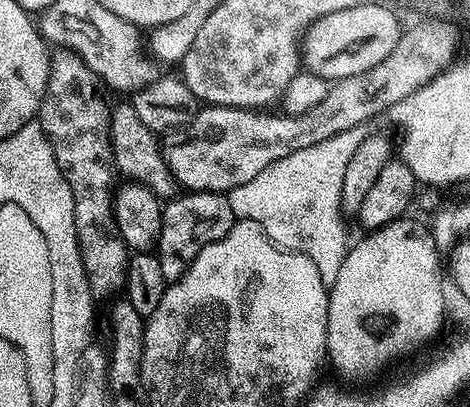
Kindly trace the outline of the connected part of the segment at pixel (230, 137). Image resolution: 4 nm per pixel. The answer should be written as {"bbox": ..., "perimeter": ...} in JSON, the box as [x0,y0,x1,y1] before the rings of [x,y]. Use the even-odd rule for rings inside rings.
{"bbox":[161,19,454,194],"perimeter":[[[429,19],[416,23],[413,28],[401,31],[397,46],[382,62],[365,73],[335,81],[326,98],[302,114],[276,116],[274,112],[255,109],[203,107],[185,128],[172,129],[161,141],[161,154],[173,179],[187,191],[226,194],[234,186],[250,182],[278,158],[326,142],[326,138],[361,127],[379,112],[390,110],[444,71],[454,58],[453,25]]]}

